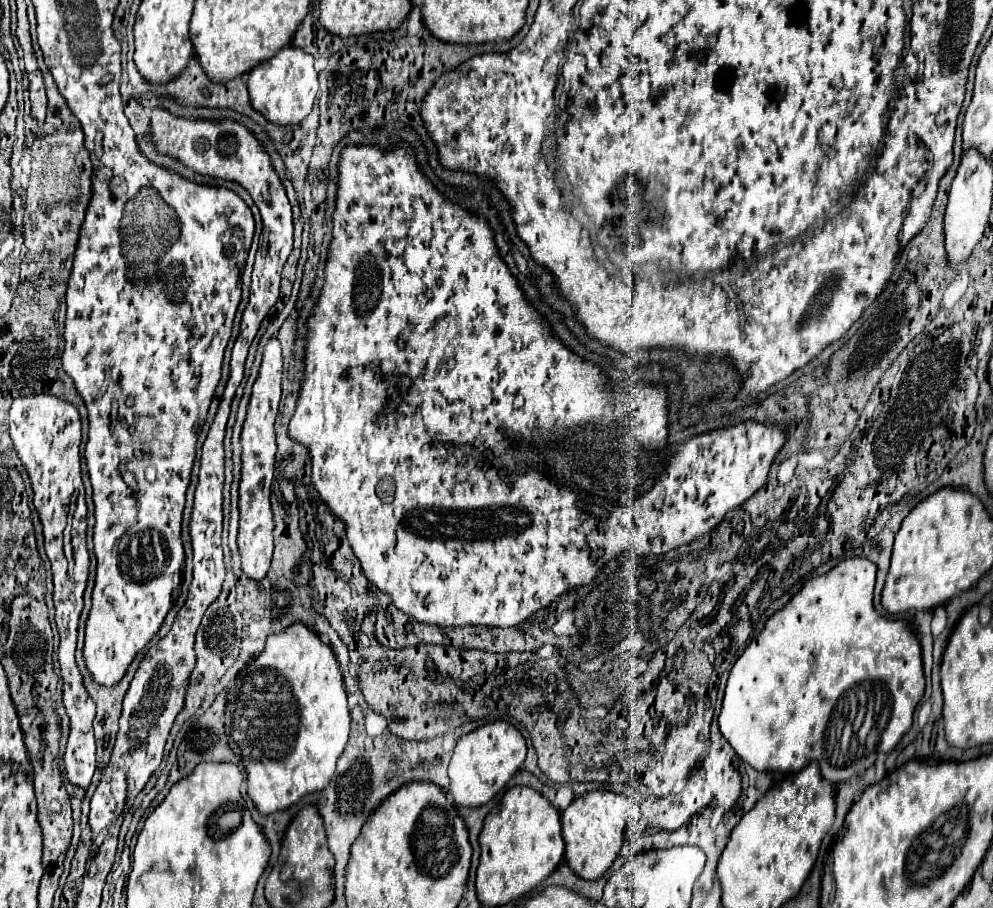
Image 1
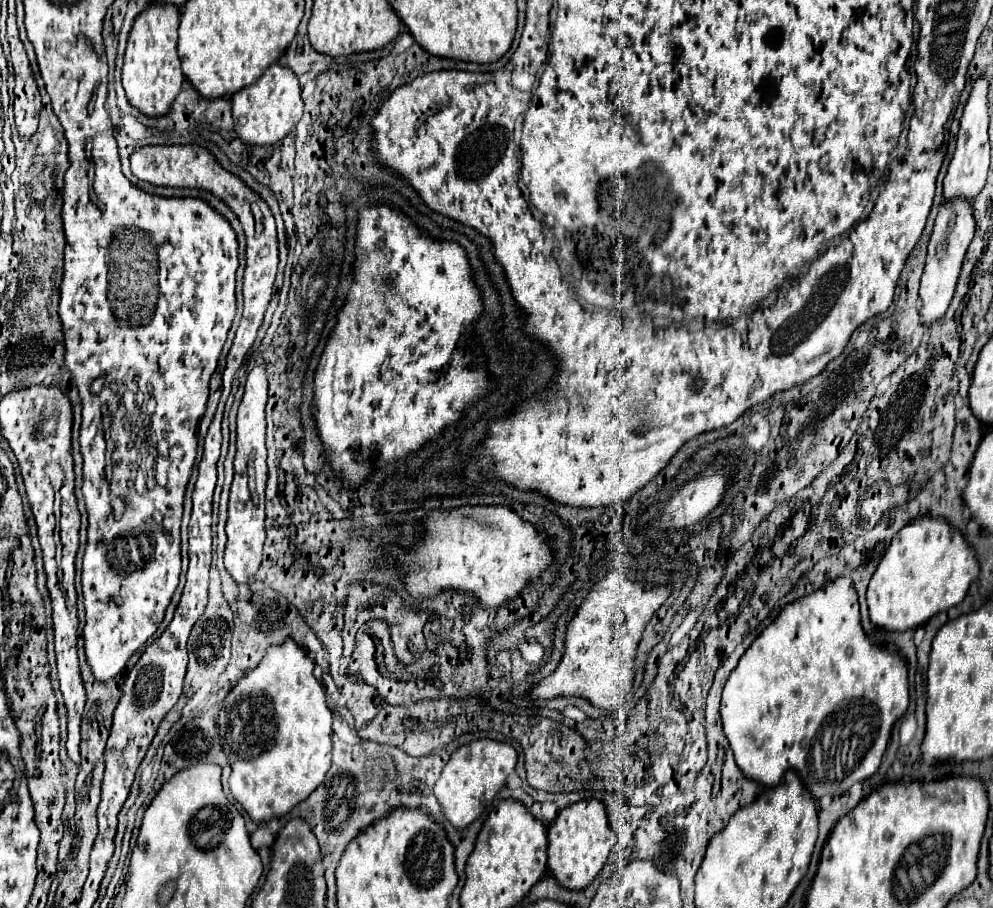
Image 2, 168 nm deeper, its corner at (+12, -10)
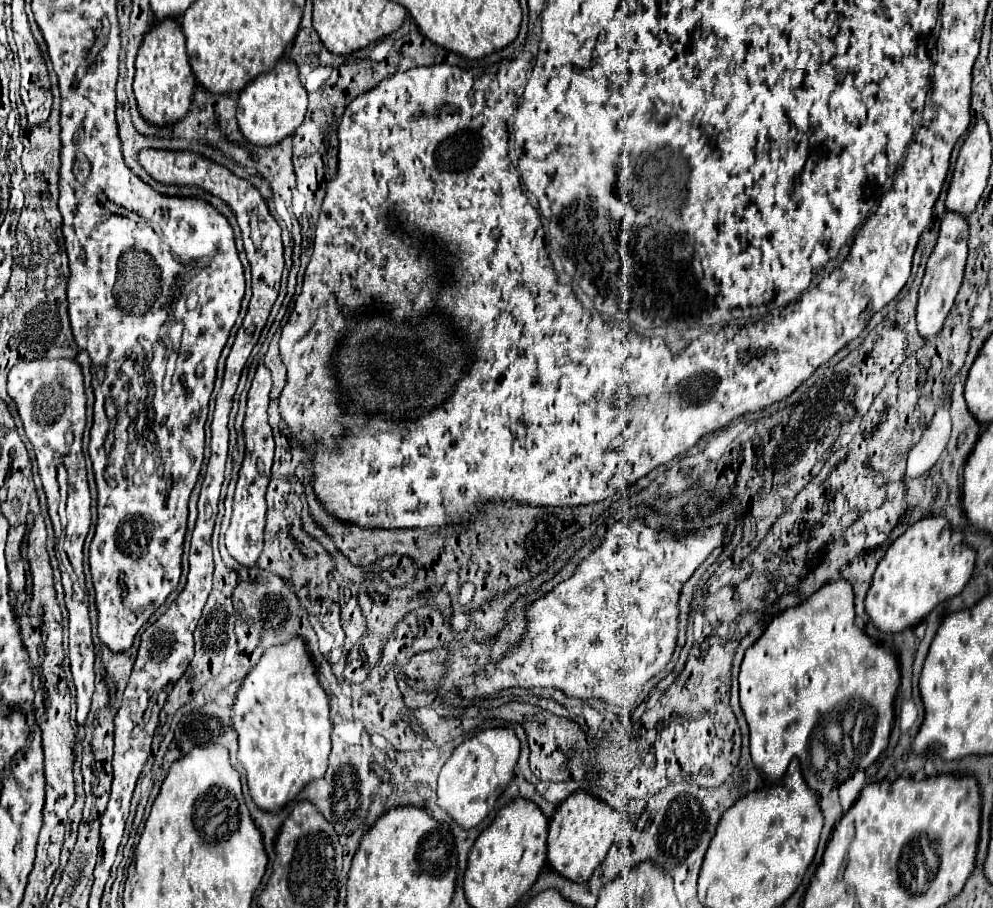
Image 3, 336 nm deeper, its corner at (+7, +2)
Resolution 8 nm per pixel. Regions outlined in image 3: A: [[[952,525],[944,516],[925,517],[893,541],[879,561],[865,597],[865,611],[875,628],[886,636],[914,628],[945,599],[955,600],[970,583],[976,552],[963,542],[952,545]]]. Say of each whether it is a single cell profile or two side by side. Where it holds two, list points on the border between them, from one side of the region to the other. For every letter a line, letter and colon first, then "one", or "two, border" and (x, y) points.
A: one

